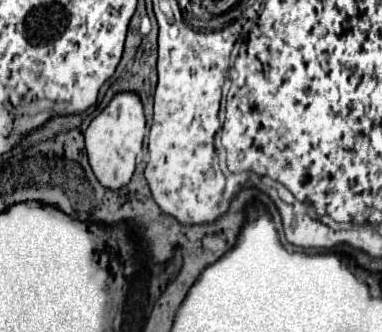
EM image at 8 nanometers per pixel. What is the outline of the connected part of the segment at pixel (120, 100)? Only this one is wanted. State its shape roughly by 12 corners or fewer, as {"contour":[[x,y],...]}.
{"contour":[[117,93],[85,131],[103,187],[121,189],[145,137],[139,93]]}

